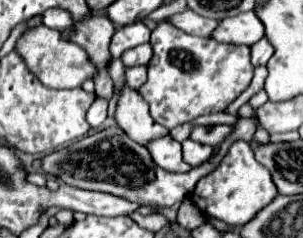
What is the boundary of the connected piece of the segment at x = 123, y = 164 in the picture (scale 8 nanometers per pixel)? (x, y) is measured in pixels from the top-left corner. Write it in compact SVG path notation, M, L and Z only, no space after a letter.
M238 118L232 136L228 136L219 145L219 152L212 158L212 161L195 167L194 170L190 170L186 174L172 174L172 172L166 172L164 168L158 168L158 164L154 164L154 160L150 156L144 156L144 154L148 154L146 148L140 146L138 142L130 140L126 136L126 132L122 132L122 128L118 128L118 126L104 128L92 136L78 140L76 144L68 146L60 152L48 154L46 158L42 158L42 172L54 174L62 182L76 186L76 188L108 192L108 194L126 198L130 202L136 202L140 206L150 206L150 208L162 210L162 208L170 208L174 204L180 204L182 200L192 196L196 182L219 166L224 154L228 152L228 146L234 140L244 138L246 142L250 142L254 136L252 134L252 122L254 122L254 130L256 130L258 128L256 118Z

